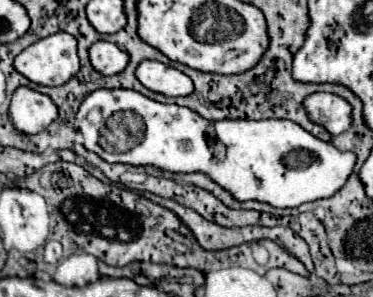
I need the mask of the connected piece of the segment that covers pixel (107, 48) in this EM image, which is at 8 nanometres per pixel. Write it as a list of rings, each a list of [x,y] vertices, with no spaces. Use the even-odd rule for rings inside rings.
[[[96,41],[88,49],[88,57],[90,57],[94,71],[98,71],[100,75],[120,73],[128,63],[128,53],[108,41]]]

